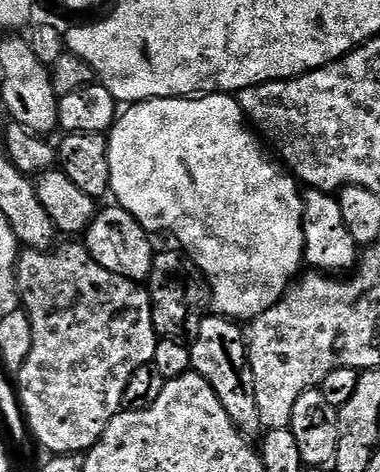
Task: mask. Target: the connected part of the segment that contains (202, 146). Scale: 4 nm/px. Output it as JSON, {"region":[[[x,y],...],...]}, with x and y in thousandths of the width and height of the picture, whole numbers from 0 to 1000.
{"region":[[[537,199],[524,208],[455,208],[450,212],[374,212],[363,220],[329,227],[324,235],[308,244],[305,261],[295,265],[289,278],[282,282],[284,292],[284,324],[289,326],[289,394],[295,396],[292,413],[305,415],[303,430],[313,439],[326,441],[363,468],[382,487],[392,494],[408,496],[408,492],[445,492],[458,506],[466,508],[471,523],[482,528],[492,540],[503,542],[508,555],[518,559],[526,574],[537,578],[542,595],[545,617],[553,621],[553,644],[563,650],[566,667],[597,669],[603,678],[613,682],[661,682],[674,676],[676,669],[689,667],[700,657],[711,657],[711,648],[729,644],[745,629],[750,619],[761,610],[771,608],[774,595],[792,583],[795,570],[803,566],[800,555],[800,419],[795,413],[792,392],[784,388],[776,373],[758,362],[755,354],[745,345],[713,339],[711,333],[695,324],[697,307],[687,303],[682,294],[658,278],[655,256],[642,244],[642,235],[632,229],[629,210],[611,199]]]}

